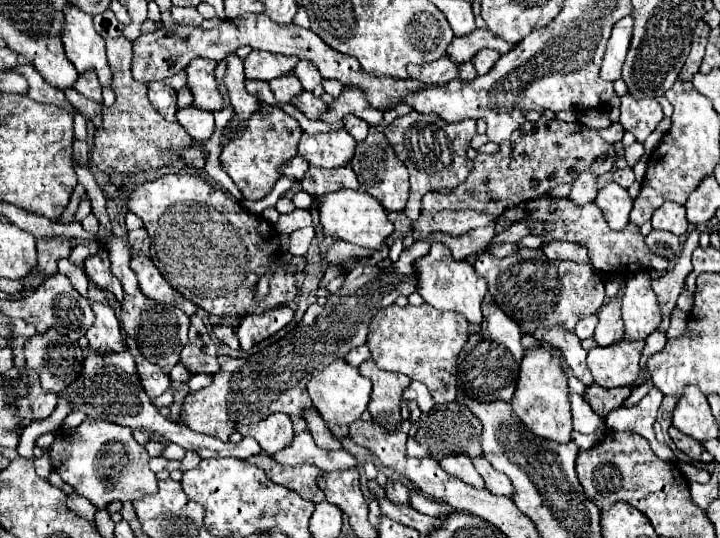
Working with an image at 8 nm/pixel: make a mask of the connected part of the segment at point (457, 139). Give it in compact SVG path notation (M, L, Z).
M409 112L395 118L385 130L385 138L393 146L397 158L407 166L411 174L411 192L405 206L405 216L417 220L421 214L421 198L425 192L437 192L443 188L457 188L473 170L473 160L467 158L467 148L475 136L475 120L463 120L455 124L443 122L437 114Z

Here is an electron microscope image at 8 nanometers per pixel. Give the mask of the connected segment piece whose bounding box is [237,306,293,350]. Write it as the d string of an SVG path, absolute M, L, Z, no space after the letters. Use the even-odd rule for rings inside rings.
M279 306L273 310L265 310L261 314L249 314L237 326L237 338L241 342L241 350L249 350L253 344L273 336L277 330L285 328L293 320L293 310L289 306Z

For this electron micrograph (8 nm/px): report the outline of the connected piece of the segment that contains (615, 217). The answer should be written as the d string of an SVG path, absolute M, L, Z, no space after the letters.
M609 182L607 186L603 186L595 198L595 204L603 210L603 216L609 224L609 228L621 230L629 222L633 198L617 182Z

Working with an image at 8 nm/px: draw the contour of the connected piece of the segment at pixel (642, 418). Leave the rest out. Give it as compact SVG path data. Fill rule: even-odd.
M651 390L639 404L629 408L619 408L605 416L605 428L611 432L633 432L645 436L655 454L662 460L675 461L676 457L668 446L661 446L653 434L653 422L657 418L657 410L661 406L663 394L659 390Z

